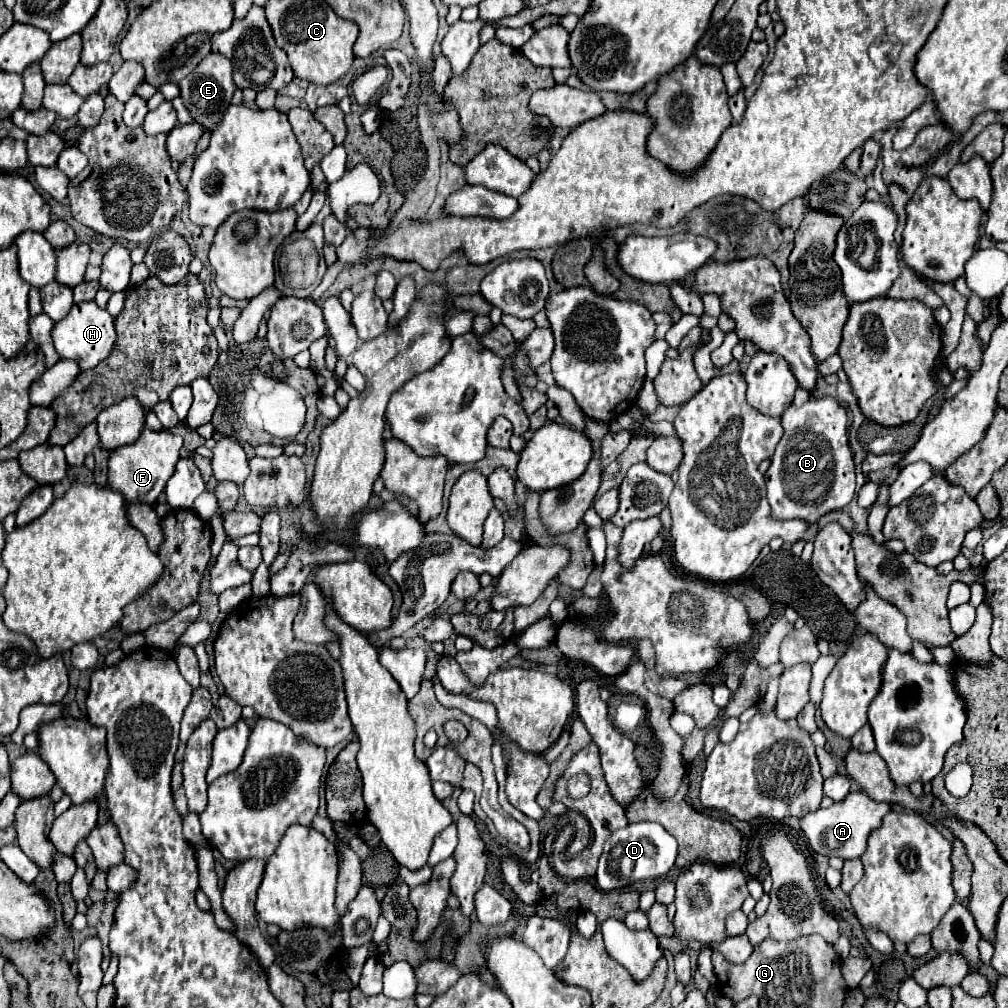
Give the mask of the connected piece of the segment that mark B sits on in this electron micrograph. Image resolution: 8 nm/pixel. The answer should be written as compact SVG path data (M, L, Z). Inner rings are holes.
M831 395L811 397L801 407L787 407L781 423L783 439L777 443L771 467L765 473L771 517L817 523L823 515L849 505L855 495L855 461L847 437L845 407ZM795 433L805 435L803 439L795 439Z

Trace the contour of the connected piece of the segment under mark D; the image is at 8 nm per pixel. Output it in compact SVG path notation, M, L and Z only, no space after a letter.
M629 823L615 831L607 841L597 869L597 885L605 891L625 887L639 879L655 879L667 875L677 859L677 841L659 823Z

